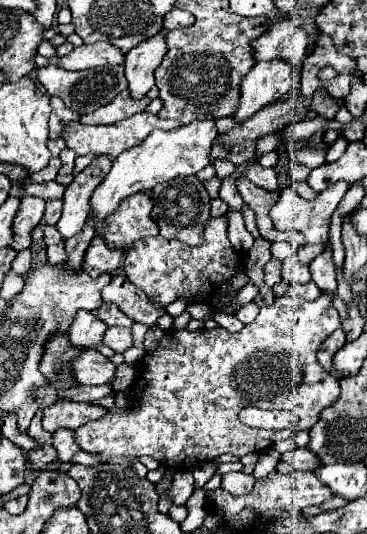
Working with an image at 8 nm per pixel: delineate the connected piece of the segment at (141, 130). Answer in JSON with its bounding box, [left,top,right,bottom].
[63,111,183,157]

